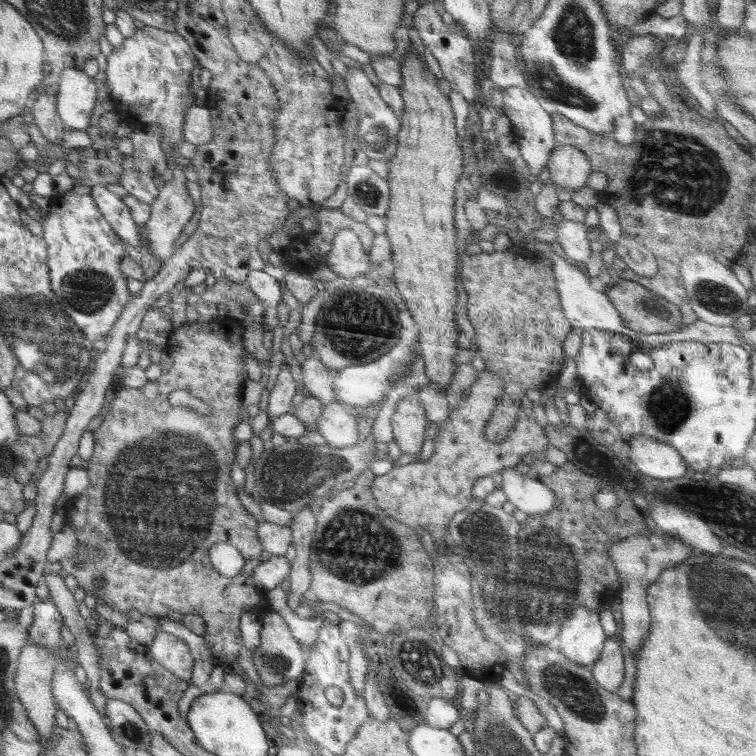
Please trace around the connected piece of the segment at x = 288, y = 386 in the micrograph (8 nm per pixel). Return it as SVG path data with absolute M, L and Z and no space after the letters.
M284 361L277 376L277 382L269 394L268 416L282 416L292 411L292 407L294 406L292 397L296 392L296 383L288 367L288 363Z

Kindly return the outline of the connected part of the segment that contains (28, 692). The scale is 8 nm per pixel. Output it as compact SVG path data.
M27 644L21 650L20 664L17 666L15 682L18 700L26 708L30 723L42 734L42 742L52 738L54 728L57 726L56 714L61 710L52 695L52 676L58 664L60 664L60 653L52 653L40 645Z

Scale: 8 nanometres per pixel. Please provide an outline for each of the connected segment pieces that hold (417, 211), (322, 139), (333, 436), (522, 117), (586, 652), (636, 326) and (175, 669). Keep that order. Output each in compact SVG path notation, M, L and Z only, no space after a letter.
M411 47L400 62L402 82L398 84L404 102L404 111L400 114L400 132L396 154L388 160L388 181L390 204L386 210L386 235L392 248L391 260L394 274L389 281L390 288L399 291L406 300L407 309L419 328L420 355L424 358L426 376L431 384L445 391L454 376L454 368L461 350L458 346L460 329L456 324L456 266L460 255L457 253L457 232L454 227L454 188L463 176L463 154L460 148L455 123L458 117L452 110L452 102L439 90L438 77L434 75L418 52Z
M277 39L257 65L270 78L281 105L274 120L274 148L268 158L276 185L286 197L296 198L300 206L322 202L335 193L343 180L345 135L340 131L340 123L347 104L332 95L329 74L314 57L300 57Z
M340 403L323 404L316 424L316 430L330 447L350 447L359 442L356 417Z
M517 86L507 87L502 90L504 95L504 113L511 120L512 130L510 135L514 142L519 144L519 151L522 158L533 175L542 177L546 162L550 160L552 150L557 144L554 140L554 127L552 115L542 109L542 101L528 90Z
M580 606L563 622L553 645L574 664L591 666L601 655L606 639L599 611Z
M621 280L611 287L605 288L608 299L620 313L620 318L626 327L642 334L671 333L684 326L679 306L664 300L658 293L638 284L637 282Z
M157 632L149 645L153 659L178 678L190 681L194 659L182 639L167 632Z

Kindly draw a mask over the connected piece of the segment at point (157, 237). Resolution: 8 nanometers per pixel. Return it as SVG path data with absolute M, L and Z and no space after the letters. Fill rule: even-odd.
M177 166L173 170L172 180L166 182L162 188L160 188L156 200L150 204L151 212L150 217L146 222L146 238L143 240L145 244L149 246L148 251L155 254L162 263L169 259L176 250L176 240L182 233L182 229L186 227L192 214L196 212L194 207L194 198L188 193L186 189L186 176L183 173L183 169Z

